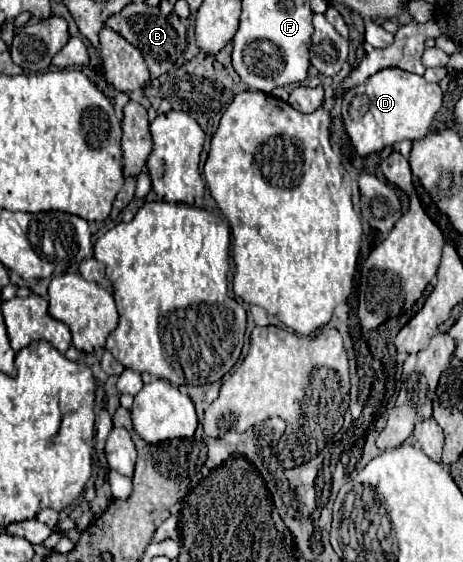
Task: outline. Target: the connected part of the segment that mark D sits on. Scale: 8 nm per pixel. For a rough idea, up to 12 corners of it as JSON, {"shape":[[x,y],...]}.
{"shape":[[385,68],[343,96],[359,156],[423,138],[443,90]]}

